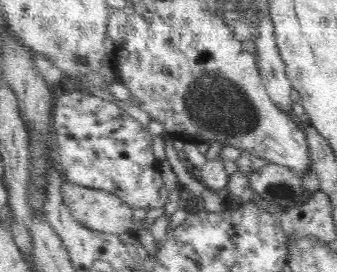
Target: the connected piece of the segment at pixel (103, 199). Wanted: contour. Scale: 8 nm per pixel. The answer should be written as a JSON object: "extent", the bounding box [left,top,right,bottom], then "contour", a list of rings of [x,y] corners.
{"extent":[62,180,135,235],"contour":[[[64,180],[62,196],[73,219],[94,231],[123,235],[135,222],[134,209],[110,193]]]}

